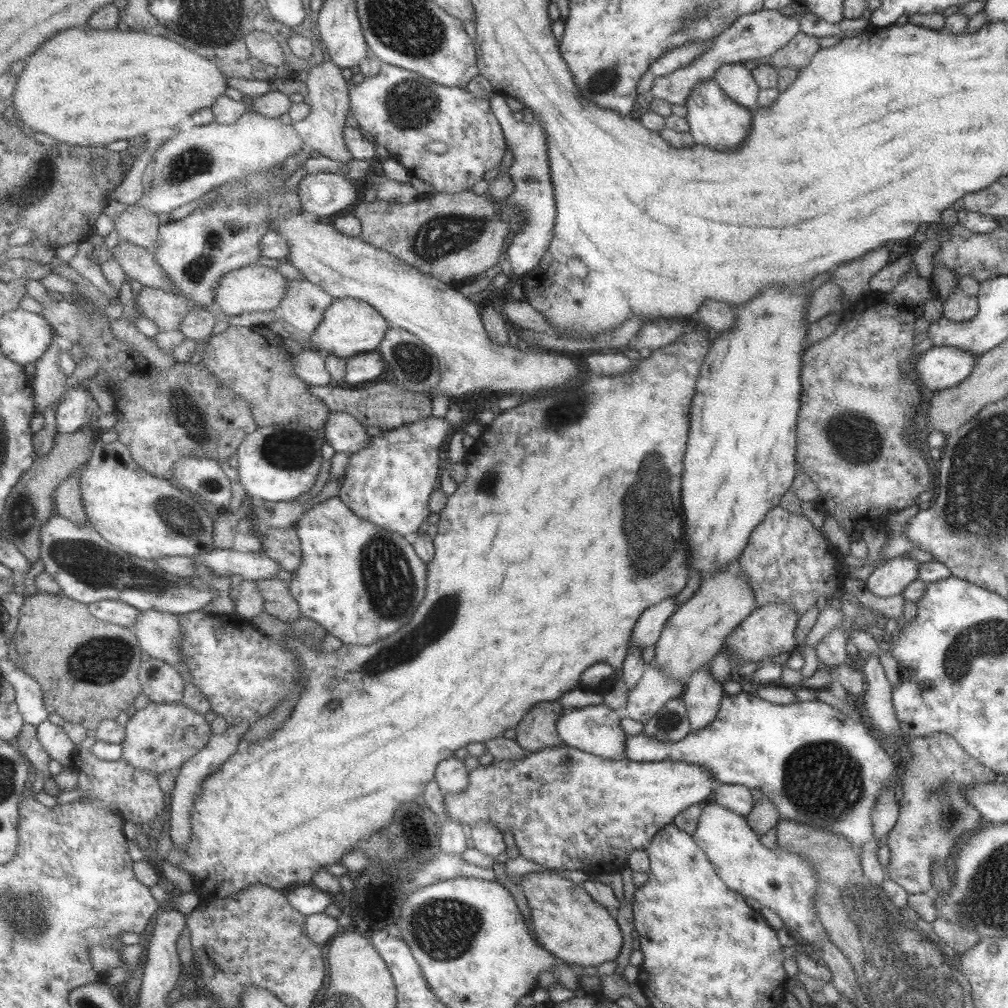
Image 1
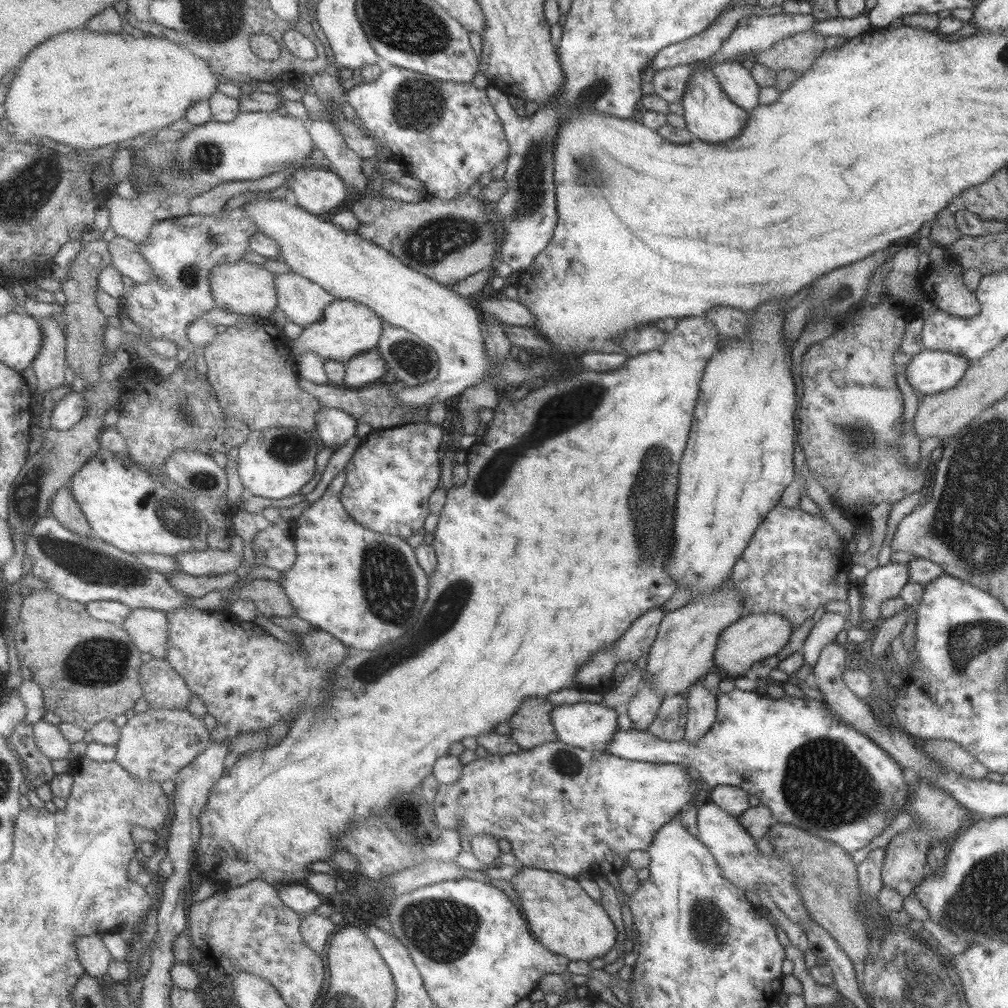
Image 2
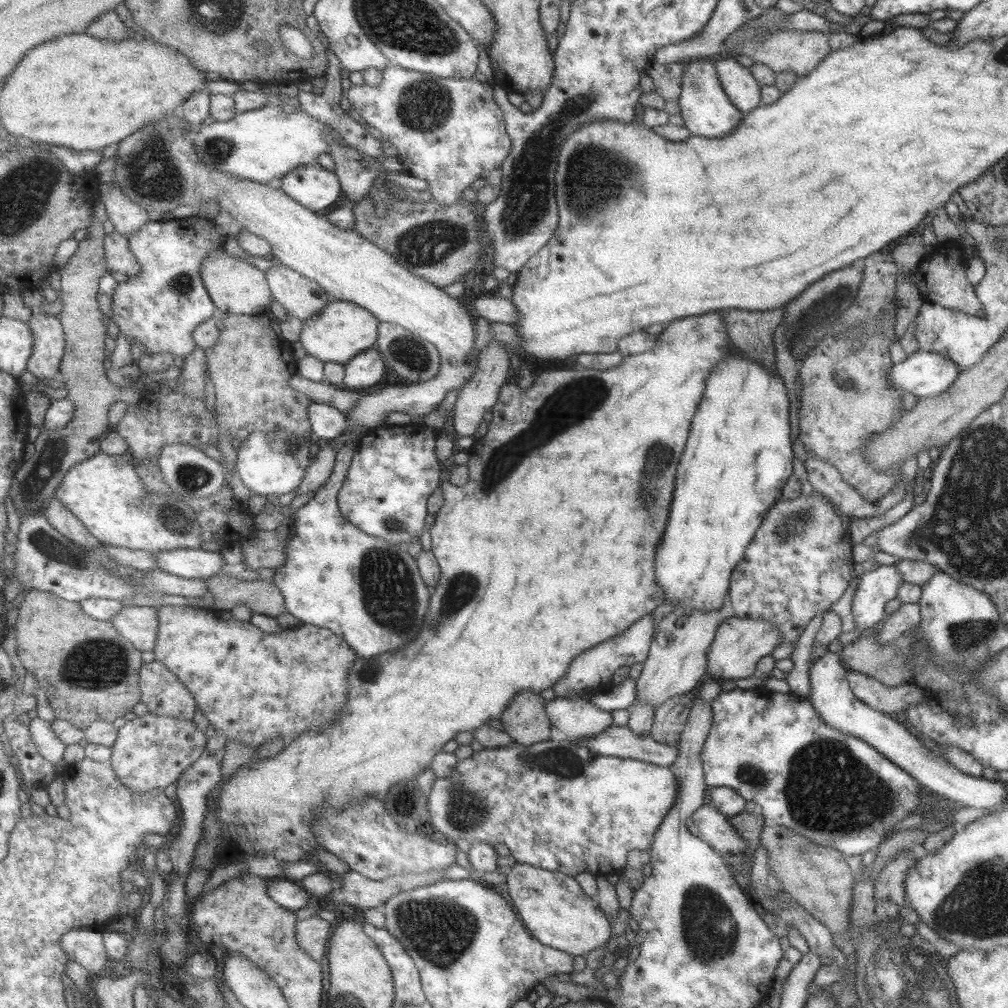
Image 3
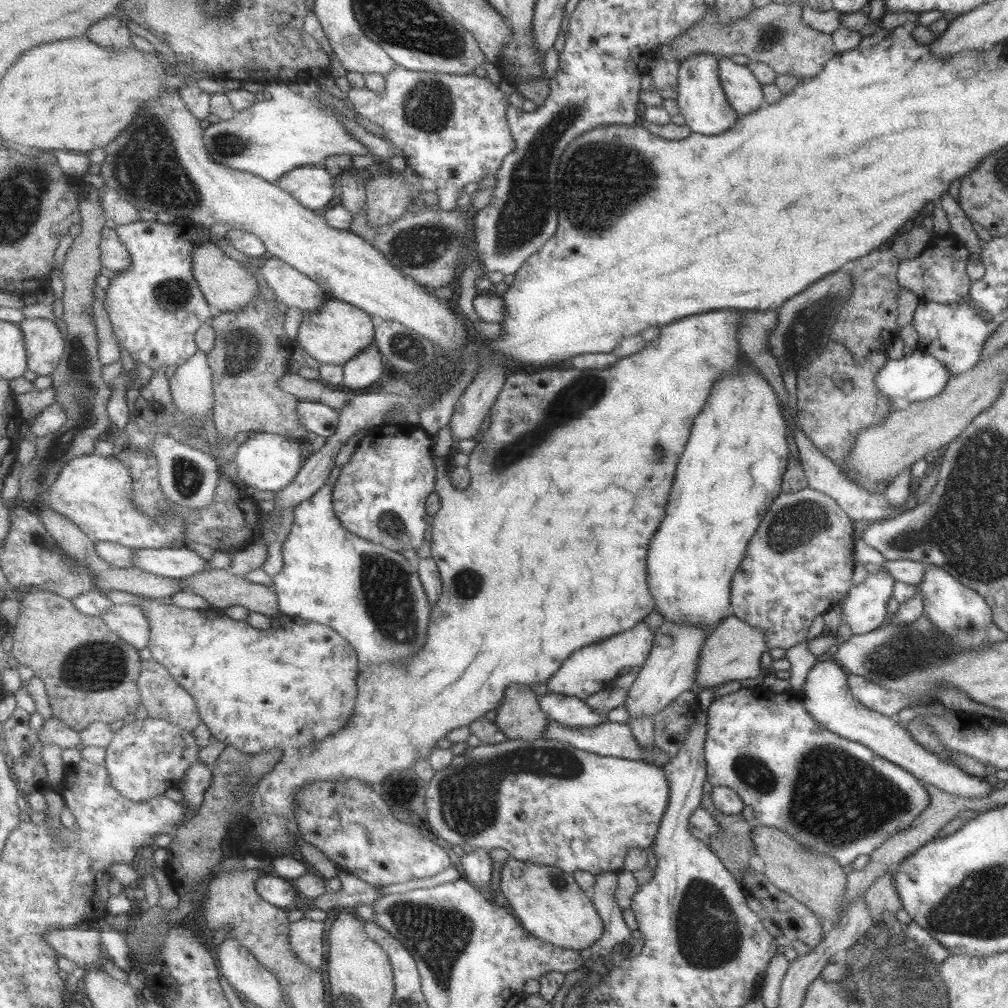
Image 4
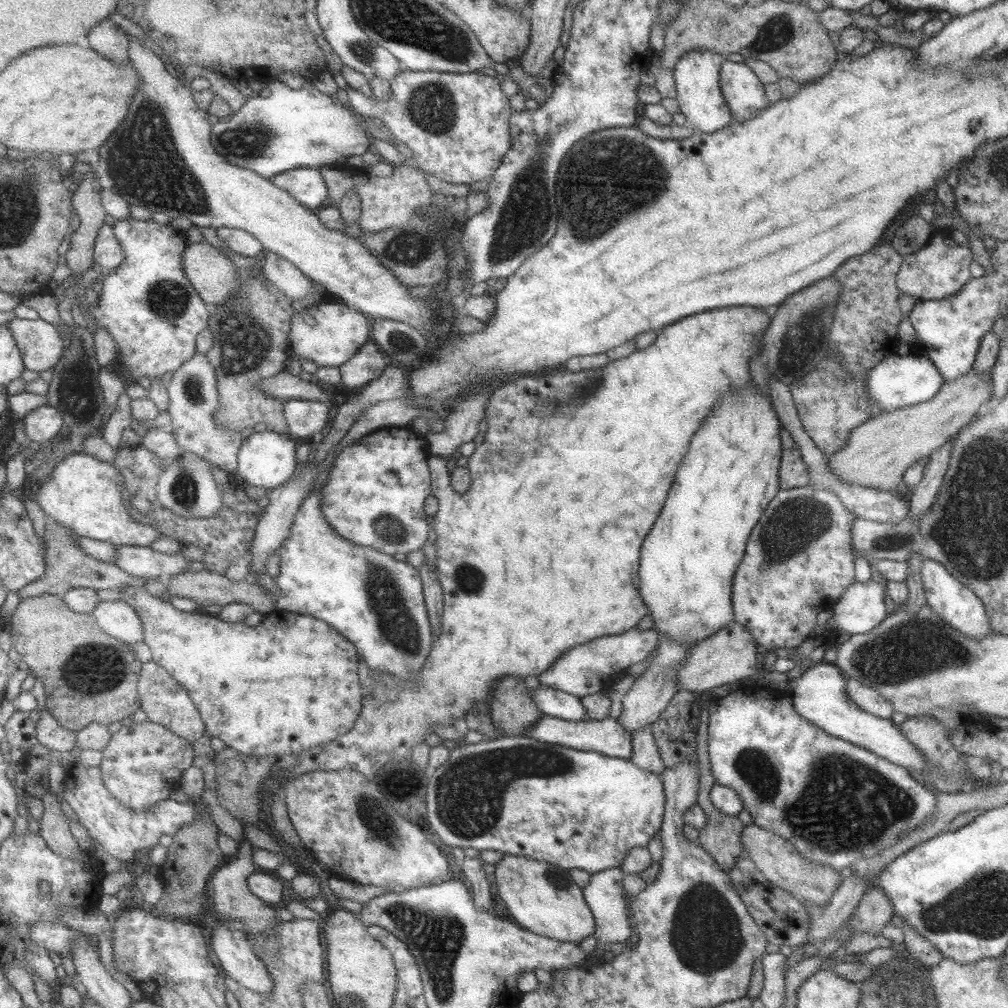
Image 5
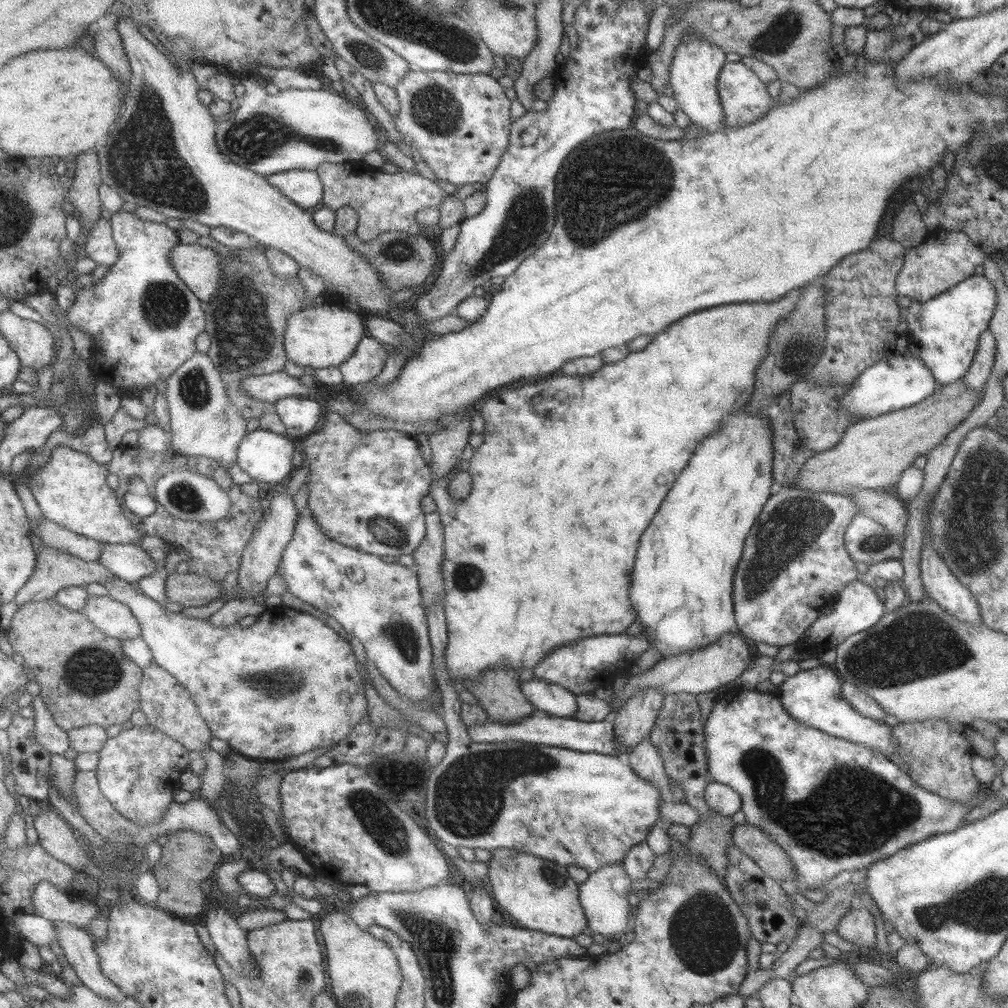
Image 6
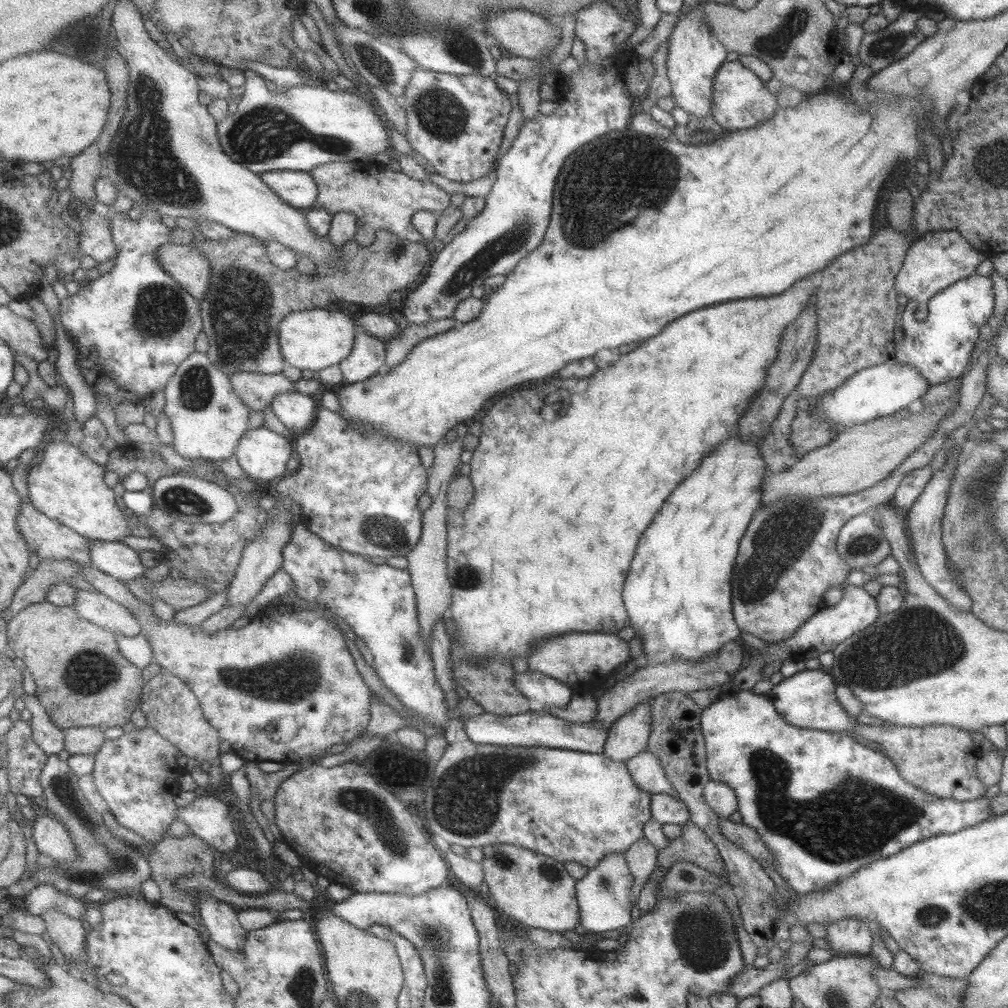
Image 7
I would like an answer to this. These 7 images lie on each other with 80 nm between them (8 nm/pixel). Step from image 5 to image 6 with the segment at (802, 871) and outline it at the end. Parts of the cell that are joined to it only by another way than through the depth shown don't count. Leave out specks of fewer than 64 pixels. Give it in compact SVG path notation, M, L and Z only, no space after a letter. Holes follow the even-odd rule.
M733 825L730 840L740 848L769 878L779 882L791 880L796 884L794 870L788 854L774 842L771 842L761 829L755 826Z

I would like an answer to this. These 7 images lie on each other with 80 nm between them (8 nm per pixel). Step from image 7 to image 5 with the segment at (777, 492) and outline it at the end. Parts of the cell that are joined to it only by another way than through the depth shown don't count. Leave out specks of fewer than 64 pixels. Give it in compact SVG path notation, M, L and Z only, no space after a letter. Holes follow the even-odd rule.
M970 370L967 374L944 382L933 398L892 410L878 412L875 416L850 430L845 448L841 448L826 458L827 466L840 481L859 484L880 491L891 491L901 486L902 474L922 456L929 457L931 452L945 444L963 429L980 410L987 405L991 396L988 383L990 370L978 374Z

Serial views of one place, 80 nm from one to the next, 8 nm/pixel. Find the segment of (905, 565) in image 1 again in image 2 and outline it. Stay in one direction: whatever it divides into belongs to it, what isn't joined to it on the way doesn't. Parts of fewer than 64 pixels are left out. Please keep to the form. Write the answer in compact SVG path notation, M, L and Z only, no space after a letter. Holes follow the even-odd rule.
M887 563L868 570L858 586L860 614L867 622L878 623L879 605L888 598L898 596L904 584L908 583L906 564Z

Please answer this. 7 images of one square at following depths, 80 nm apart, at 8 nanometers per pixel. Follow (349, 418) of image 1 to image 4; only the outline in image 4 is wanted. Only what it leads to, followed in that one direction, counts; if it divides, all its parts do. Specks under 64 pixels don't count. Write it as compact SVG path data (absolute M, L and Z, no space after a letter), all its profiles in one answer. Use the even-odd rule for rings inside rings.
M301 401L297 405L300 423L312 436L333 436L340 425L340 411L322 402Z

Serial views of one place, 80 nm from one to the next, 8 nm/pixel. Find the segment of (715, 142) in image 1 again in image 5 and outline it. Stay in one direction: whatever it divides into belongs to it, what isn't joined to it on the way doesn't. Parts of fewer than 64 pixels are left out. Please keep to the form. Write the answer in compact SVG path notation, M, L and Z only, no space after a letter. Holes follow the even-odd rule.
M691 49L682 54L672 68L676 90L674 99L678 102L678 111L685 116L687 124L704 133L715 132L728 125L732 119L718 83L723 61L724 56L719 53L707 49Z

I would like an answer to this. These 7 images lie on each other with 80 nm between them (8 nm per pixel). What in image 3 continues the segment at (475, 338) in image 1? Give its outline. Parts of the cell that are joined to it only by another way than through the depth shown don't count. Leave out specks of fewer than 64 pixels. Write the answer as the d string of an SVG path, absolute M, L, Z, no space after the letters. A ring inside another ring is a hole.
M181 111L175 112L174 115L162 118L159 122L145 126L137 130L137 134L131 134L131 138L125 138L125 142L119 144L116 148L115 160L115 186L125 194L131 201L141 204L147 211L158 211L161 213L173 212L177 207L185 209L194 209L197 216L203 219L214 220L209 216L209 212L203 210L203 204L218 202L220 212L227 212L229 217L234 219L244 231L252 232L257 236L269 240L271 249L273 249L273 259L280 261L282 264L290 266L293 270L299 271L306 277L316 280L327 291L333 299L346 300L347 302L356 302L359 306L365 307L371 314L377 316L382 322L393 322L411 330L421 338L427 339L435 344L442 356L442 365L435 378L431 378L425 383L419 383L417 386L385 387L378 392L372 392L360 398L357 404L346 412L348 425L343 434L343 439L333 439L329 441L328 446L323 447L313 459L313 464L309 466L305 478L301 481L299 494L309 494L309 492L318 491L333 474L337 463L337 449L349 437L349 434L357 426L366 426L368 430L373 427L383 425L384 418L389 412L404 412L410 416L421 416L429 414L439 406L441 401L453 389L463 388L467 382L472 379L478 367L478 359L473 362L473 344L475 344L475 322L477 318L471 316L469 305L463 304L457 297L451 298L447 292L439 286L435 286L428 279L421 278L420 275L413 274L413 271L407 270L401 263L394 258L383 247L377 246L376 243L370 242L364 235L359 234L356 230L344 230L331 220L308 207L302 206L296 199L291 198L282 189L275 190L269 184L253 182L253 180L243 180L243 178L233 178L231 174L225 174L206 165L205 161L199 156L196 149L195 135L191 135L191 123L183 117Z

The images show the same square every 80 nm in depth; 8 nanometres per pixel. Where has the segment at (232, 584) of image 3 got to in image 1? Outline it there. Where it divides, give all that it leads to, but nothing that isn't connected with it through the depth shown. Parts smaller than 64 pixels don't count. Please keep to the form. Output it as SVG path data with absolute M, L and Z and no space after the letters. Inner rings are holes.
M275 578L256 581L260 593L265 601L265 608L269 614L284 621L291 621L303 617L300 602L292 595L288 583Z

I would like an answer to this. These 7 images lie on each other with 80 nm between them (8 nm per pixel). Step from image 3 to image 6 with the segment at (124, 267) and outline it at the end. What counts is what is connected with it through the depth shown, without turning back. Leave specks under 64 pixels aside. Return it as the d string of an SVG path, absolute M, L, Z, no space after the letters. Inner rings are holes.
M99 219L88 236L87 255L89 255L89 259L92 259L96 264L110 267L119 262L121 251L117 247L110 221Z

